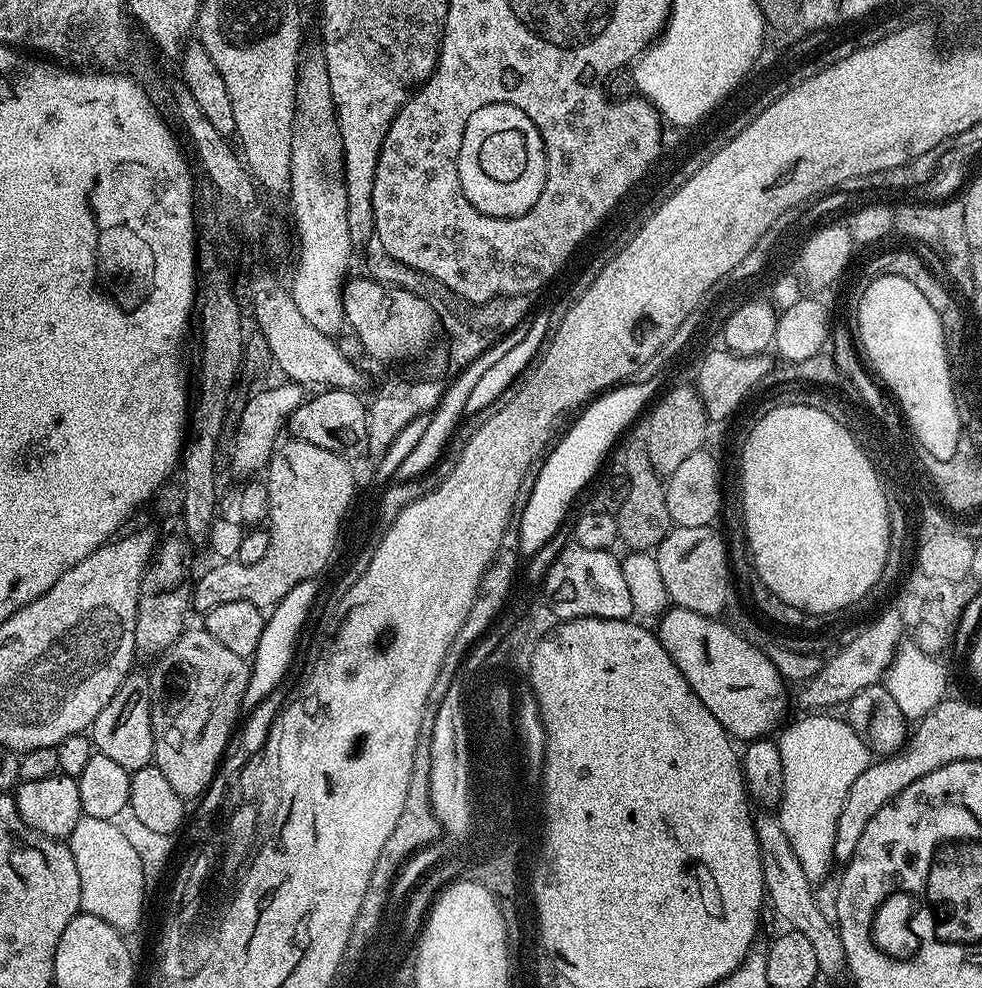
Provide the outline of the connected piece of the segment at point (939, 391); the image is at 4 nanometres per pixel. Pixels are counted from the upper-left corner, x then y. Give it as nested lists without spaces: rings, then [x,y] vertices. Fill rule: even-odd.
[[[885,278],[880,284],[863,286],[861,293],[856,317],[863,353],[873,372],[889,393],[900,396],[902,410],[907,410],[910,426],[916,428],[923,451],[933,460],[950,458],[950,454],[958,450],[960,422],[958,408],[952,408],[952,392],[948,392],[948,372],[944,372],[944,352],[940,352],[940,324],[936,324],[932,308],[924,304],[924,295],[916,292],[916,284],[904,284],[904,280],[898,278]]]

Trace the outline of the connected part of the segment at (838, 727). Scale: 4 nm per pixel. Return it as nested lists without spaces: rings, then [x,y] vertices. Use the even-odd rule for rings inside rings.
[[[804,714],[778,736],[784,767],[784,792],[778,805],[780,825],[811,882],[826,879],[834,867],[834,834],[838,831],[842,802],[846,802],[854,778],[870,763],[868,745],[854,734],[847,719],[832,715],[836,714]]]

